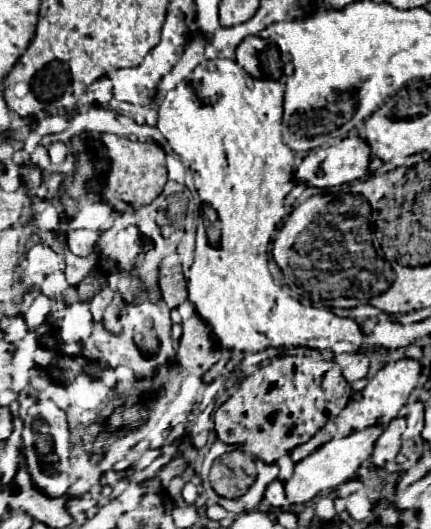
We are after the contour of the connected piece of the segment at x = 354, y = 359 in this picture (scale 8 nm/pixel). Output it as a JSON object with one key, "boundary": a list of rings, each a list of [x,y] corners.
{"boundary":[[[349,352],[349,354],[341,354],[341,356],[335,356],[335,354],[323,354],[329,362],[337,364],[337,368],[341,370],[343,378],[347,382],[355,382],[355,380],[361,380],[367,376],[369,372],[369,362],[367,362],[367,356],[361,354],[361,352]]]}

